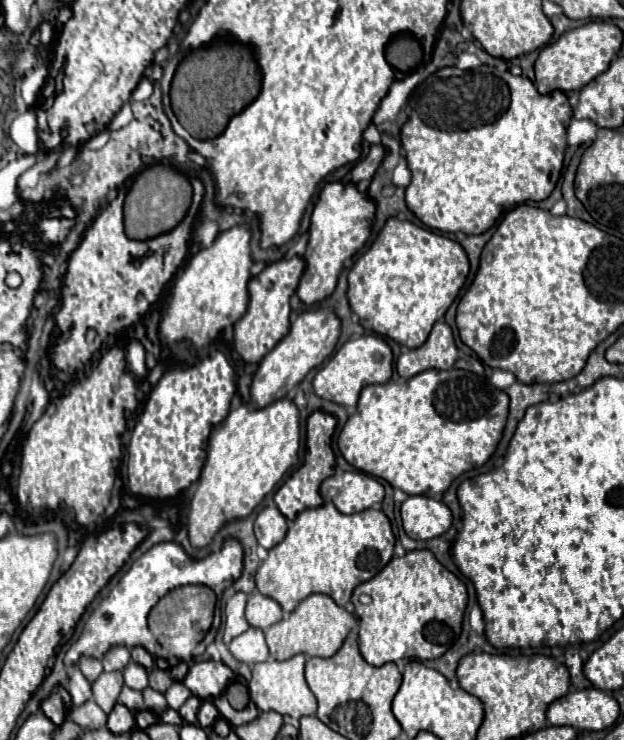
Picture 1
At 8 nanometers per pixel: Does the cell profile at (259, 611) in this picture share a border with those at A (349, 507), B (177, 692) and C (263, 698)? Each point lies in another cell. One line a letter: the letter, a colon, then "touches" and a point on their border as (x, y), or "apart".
A: apart
B: apart
C: apart

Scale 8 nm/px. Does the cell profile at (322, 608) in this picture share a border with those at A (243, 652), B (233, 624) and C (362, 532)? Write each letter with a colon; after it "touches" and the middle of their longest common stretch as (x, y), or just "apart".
A: touches (267, 644)
B: apart
C: touches (318, 593)

